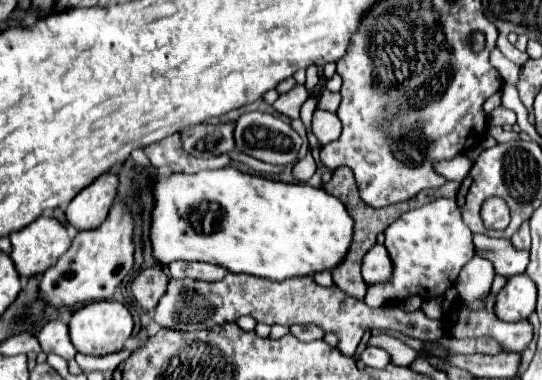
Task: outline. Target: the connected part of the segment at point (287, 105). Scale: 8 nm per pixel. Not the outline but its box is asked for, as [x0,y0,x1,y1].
[273,86,307,118]

